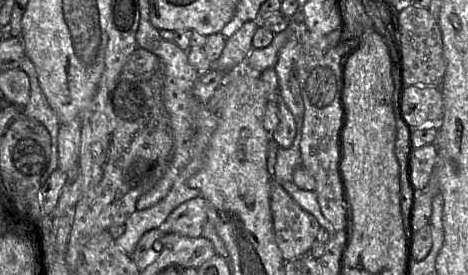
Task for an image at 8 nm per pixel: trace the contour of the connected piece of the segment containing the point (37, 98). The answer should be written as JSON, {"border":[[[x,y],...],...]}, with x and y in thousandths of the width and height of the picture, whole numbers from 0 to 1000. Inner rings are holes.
{"border":[[[58,207],[45,225],[41,251],[58,265],[64,287],[64,360],[60,378],[49,393],[49,411],[60,429],[88,444],[109,495],[109,567],[107,593],[96,636],[107,636],[124,615],[126,553],[124,553],[124,484],[128,440],[124,422],[107,389],[79,284],[73,233]]]}

